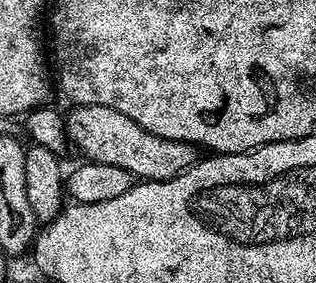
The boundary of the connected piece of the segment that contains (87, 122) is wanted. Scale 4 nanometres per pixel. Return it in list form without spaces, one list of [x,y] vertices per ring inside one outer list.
[[[74,105],[72,109],[70,114],[64,115],[65,133],[68,141],[72,145],[74,142],[88,161],[115,164],[115,168],[131,172],[134,179],[147,182],[171,180],[198,161],[198,151],[190,142],[155,136],[155,132],[147,132],[147,128],[135,124],[131,116],[123,116],[123,112],[115,108]]]

